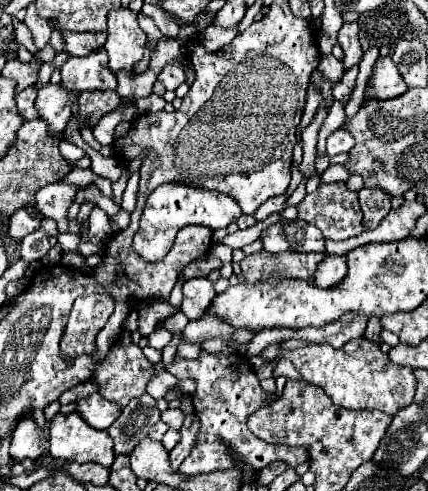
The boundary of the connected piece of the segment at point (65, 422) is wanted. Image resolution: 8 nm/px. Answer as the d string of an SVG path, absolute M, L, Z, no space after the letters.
M77 412L69 416L57 414L49 424L49 452L57 460L75 460L75 462L97 462L109 468L115 460L113 454L113 440L109 438L107 430L93 430Z

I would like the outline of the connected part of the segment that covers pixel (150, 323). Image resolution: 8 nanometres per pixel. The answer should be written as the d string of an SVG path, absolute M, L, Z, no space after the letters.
M144 301L137 306L137 312L139 315L138 331L142 337L149 336L153 332L153 329L155 329L155 321L173 316L179 311L180 308L160 306L159 301L153 301L148 304Z

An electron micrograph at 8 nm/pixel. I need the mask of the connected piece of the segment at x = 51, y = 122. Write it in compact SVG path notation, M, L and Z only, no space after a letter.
M47 84L39 90L39 96L35 100L35 106L37 106L37 112L39 112L39 118L47 122L49 126L49 132L53 136L61 134L67 126L67 120L71 116L71 106L69 106L69 100L75 92L73 90L67 90L61 88L61 86L53 86L53 84Z

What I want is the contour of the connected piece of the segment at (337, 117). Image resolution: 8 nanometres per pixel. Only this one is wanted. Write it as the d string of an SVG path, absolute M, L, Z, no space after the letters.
M337 100L337 102L331 106L331 112L329 112L325 124L323 124L321 130L319 130L317 156L325 156L325 140L327 140L327 136L329 136L331 132L335 132L335 130L343 124L343 120L345 120L345 104Z

